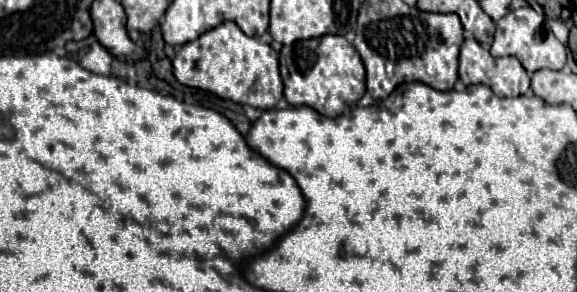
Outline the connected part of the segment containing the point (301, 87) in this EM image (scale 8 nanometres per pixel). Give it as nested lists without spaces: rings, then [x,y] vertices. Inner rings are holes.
[[[323,35],[321,39],[283,45],[279,51],[279,71],[289,105],[309,105],[325,117],[341,115],[347,105],[357,103],[366,91],[363,61],[341,35]]]

